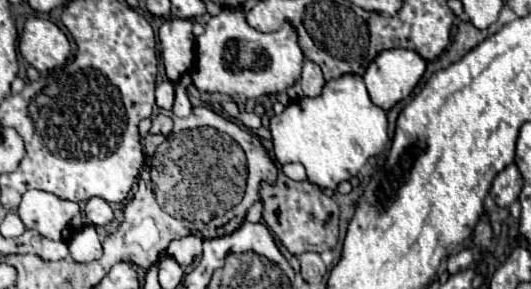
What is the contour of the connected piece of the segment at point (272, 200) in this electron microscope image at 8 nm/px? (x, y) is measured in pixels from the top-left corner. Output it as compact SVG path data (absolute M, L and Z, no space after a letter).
M284 172L278 174L274 184L262 184L260 200L264 204L262 220L268 230L284 244L284 248L300 256L304 252L332 250L338 242L338 204L326 196L316 184L308 180L294 182Z

